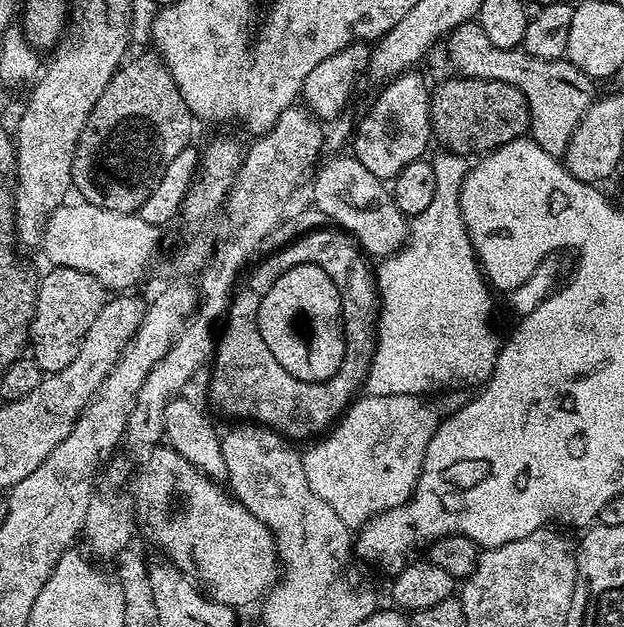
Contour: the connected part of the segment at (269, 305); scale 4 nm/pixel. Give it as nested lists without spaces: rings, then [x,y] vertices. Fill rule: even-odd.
[[[311,263],[296,265],[279,277],[272,289],[261,292],[261,296],[258,328],[272,357],[300,381],[327,383],[346,356],[340,293],[332,285],[332,277]]]

